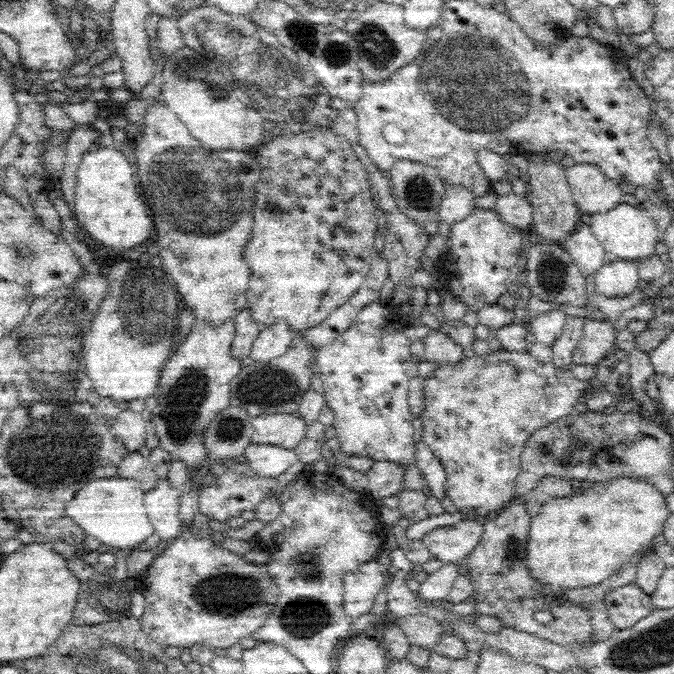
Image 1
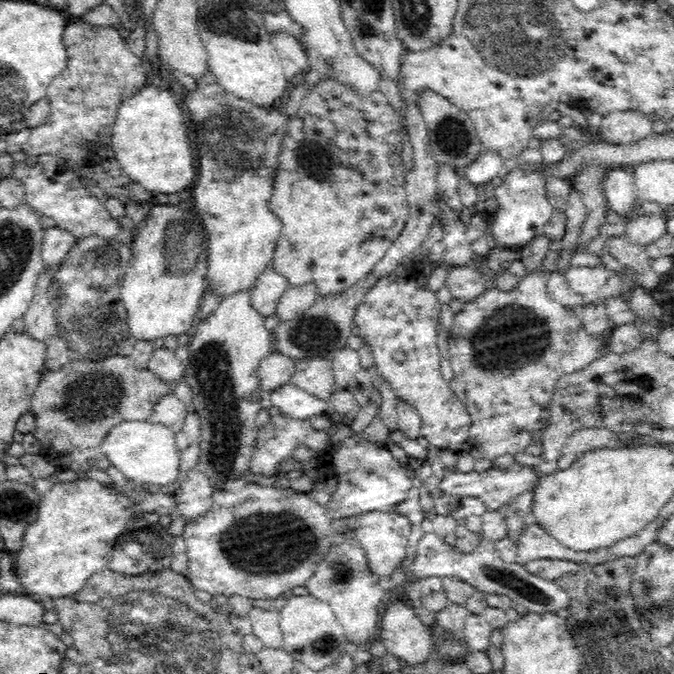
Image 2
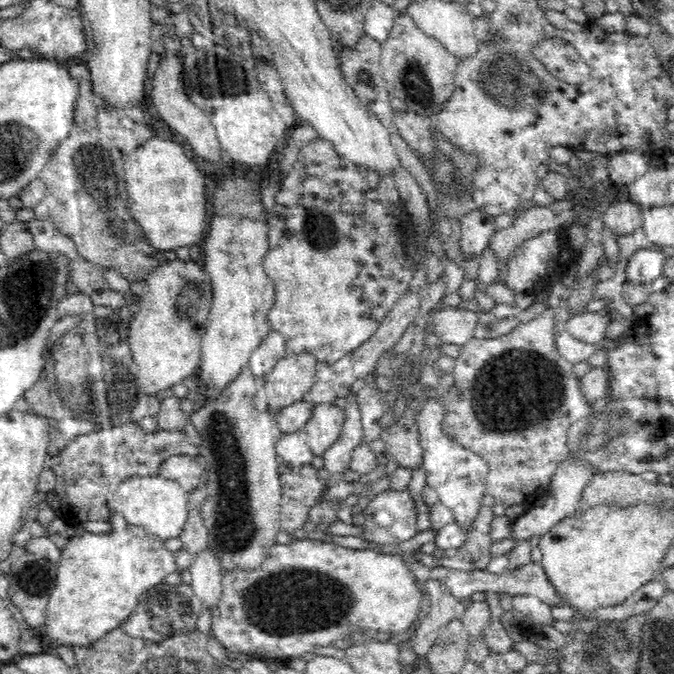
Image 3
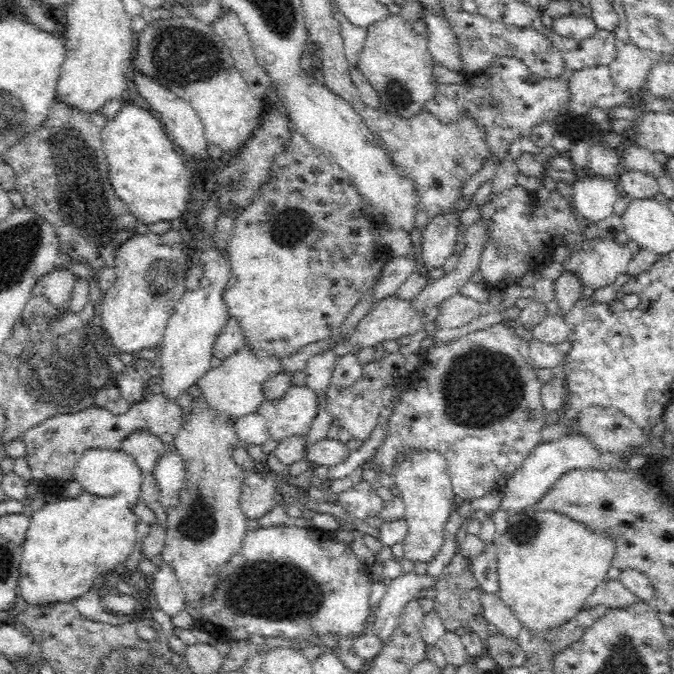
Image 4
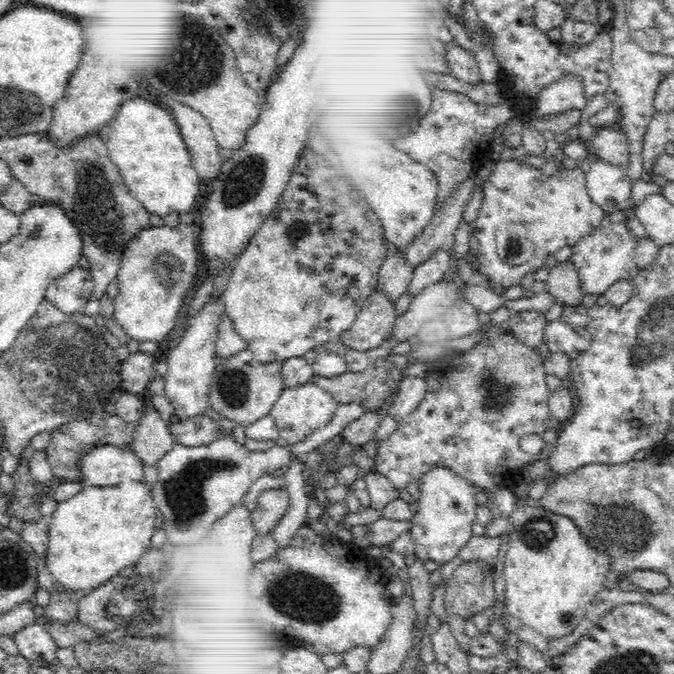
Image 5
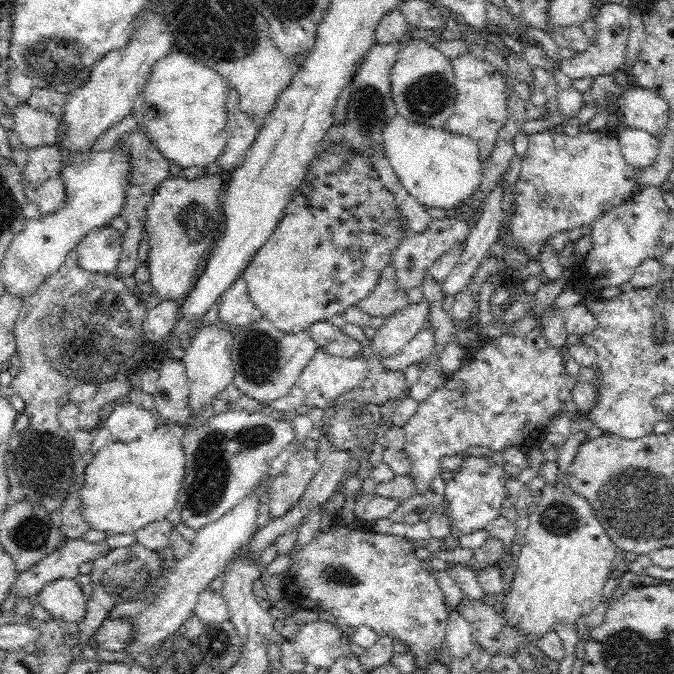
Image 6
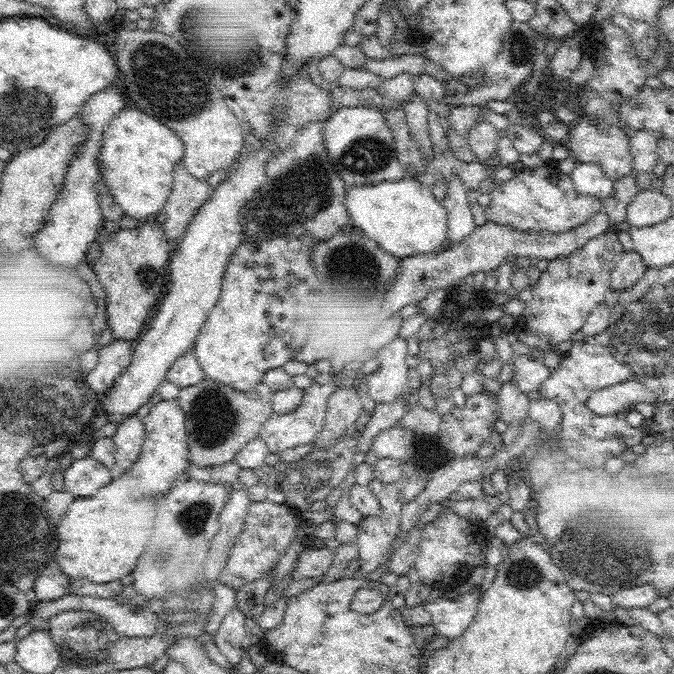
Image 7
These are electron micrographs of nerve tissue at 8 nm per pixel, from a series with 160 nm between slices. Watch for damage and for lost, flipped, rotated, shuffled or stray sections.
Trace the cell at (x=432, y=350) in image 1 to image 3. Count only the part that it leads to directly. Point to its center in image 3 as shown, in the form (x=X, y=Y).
(x=455, y=326)

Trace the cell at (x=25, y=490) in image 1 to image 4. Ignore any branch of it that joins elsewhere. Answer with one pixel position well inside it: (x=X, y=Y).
(x=53, y=447)

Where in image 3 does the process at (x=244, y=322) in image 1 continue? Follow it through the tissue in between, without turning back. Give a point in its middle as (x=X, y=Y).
(x=273, y=349)

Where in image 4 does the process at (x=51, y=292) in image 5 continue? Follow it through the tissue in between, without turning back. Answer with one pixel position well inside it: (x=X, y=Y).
(x=57, y=285)

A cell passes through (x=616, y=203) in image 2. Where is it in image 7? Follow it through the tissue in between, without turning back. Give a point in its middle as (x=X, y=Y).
(x=589, y=179)

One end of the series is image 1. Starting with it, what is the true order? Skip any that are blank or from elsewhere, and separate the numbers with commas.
1, 2, 3, 4, 5, 6, 7

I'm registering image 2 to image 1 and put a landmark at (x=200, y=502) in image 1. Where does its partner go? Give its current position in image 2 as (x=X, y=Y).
(x=236, y=449)

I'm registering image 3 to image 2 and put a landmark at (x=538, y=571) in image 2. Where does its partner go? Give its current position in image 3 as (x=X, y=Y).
(x=556, y=617)

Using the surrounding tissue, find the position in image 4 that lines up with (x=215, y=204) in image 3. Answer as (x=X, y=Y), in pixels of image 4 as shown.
(x=188, y=185)

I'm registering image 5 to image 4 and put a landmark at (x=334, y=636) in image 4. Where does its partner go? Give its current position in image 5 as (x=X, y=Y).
(x=349, y=634)

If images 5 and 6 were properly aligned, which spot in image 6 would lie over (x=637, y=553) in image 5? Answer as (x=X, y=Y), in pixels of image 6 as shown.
(x=657, y=531)

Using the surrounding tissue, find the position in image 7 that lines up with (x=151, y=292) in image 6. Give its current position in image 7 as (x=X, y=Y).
(x=106, y=351)

